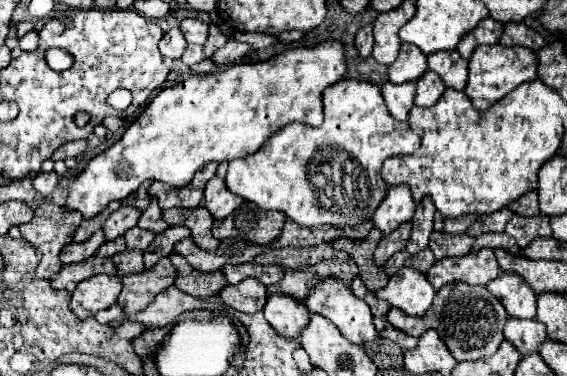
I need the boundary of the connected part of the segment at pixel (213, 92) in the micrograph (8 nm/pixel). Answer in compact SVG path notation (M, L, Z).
M324 42L314 48L292 48L268 62L256 64L234 64L226 70L208 76L188 76L176 86L164 88L146 110L126 128L124 136L94 156L88 166L68 182L66 208L78 210L82 218L92 218L112 200L124 200L146 180L166 182L174 188L190 184L192 176L208 162L230 162L234 158L244 158L262 148L262 144L282 130L290 122L302 122L308 126L322 124L322 90L336 84L346 74L344 48L340 42Z

